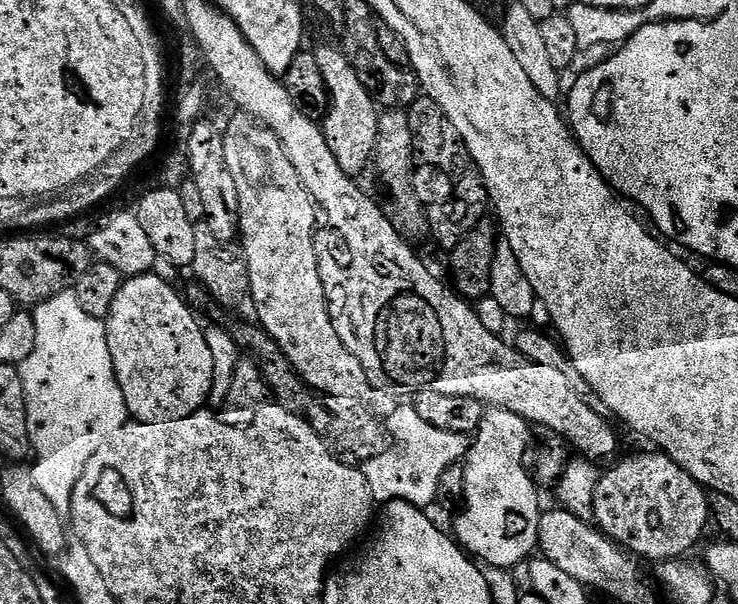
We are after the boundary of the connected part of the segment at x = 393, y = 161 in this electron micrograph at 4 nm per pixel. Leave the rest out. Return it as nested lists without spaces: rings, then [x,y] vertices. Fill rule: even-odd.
[[[390,108],[380,112],[378,118],[378,138],[374,153],[374,168],[380,171],[380,180],[388,191],[388,200],[392,203],[390,219],[405,237],[425,235],[428,232],[428,219],[424,217],[424,208],[418,202],[418,194],[412,185],[414,153],[408,113],[402,108]]]

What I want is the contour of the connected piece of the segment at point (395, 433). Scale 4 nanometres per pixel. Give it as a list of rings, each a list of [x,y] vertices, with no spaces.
[[[408,406],[405,412],[398,413],[392,424],[390,420],[390,440],[394,451],[383,465],[385,468],[376,477],[371,477],[373,493],[379,499],[381,496],[384,502],[412,504],[421,510],[428,510],[440,496],[440,487],[444,484],[444,475],[447,474],[448,468],[454,467],[466,456],[465,441],[444,430],[434,430],[430,422],[422,422],[422,418],[412,406]]]

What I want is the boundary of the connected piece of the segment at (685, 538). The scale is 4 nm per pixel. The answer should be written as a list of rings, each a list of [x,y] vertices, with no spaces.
[[[663,454],[655,455],[642,457],[625,480],[618,481],[605,496],[603,493],[598,504],[598,524],[608,539],[615,540],[621,548],[641,561],[676,562],[687,557],[684,555],[703,538],[708,520],[710,524],[710,496],[704,485],[696,481],[685,468],[678,466],[678,462]]]

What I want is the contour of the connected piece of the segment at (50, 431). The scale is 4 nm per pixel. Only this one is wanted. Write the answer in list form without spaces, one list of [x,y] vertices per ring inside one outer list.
[[[72,290],[35,305],[34,315],[34,346],[19,365],[28,411],[28,443],[40,459],[41,490],[56,508],[67,510],[72,499],[87,501],[95,493],[116,434],[130,417],[114,374],[105,321],[91,316]]]

